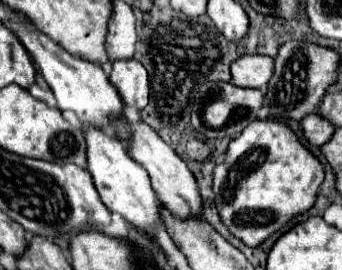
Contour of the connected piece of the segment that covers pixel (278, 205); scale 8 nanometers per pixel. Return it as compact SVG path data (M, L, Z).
M252 121L230 141L226 159L214 167L214 203L228 231L248 247L260 247L296 215L306 213L324 181L322 163L278 121Z

